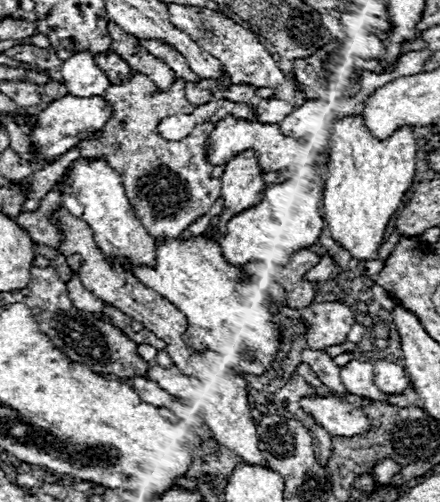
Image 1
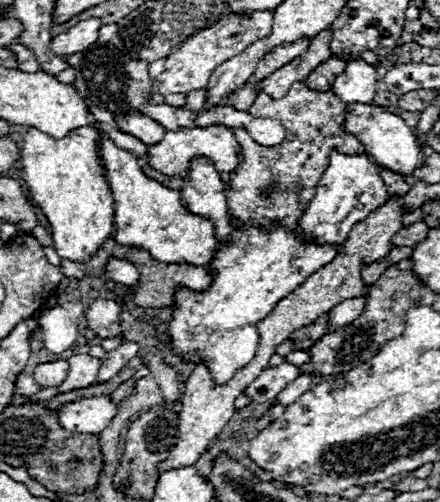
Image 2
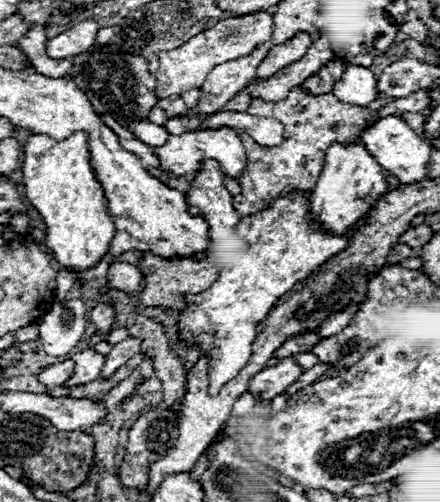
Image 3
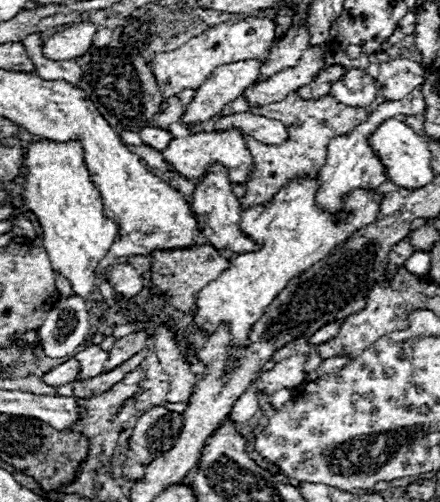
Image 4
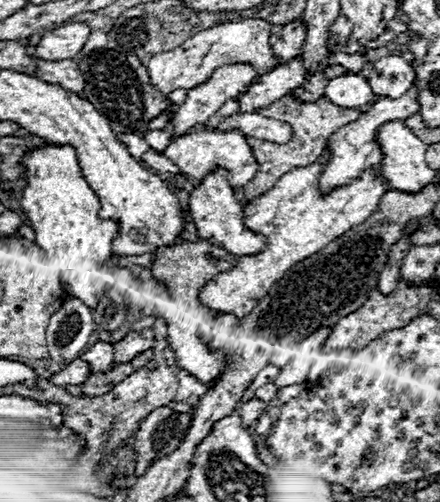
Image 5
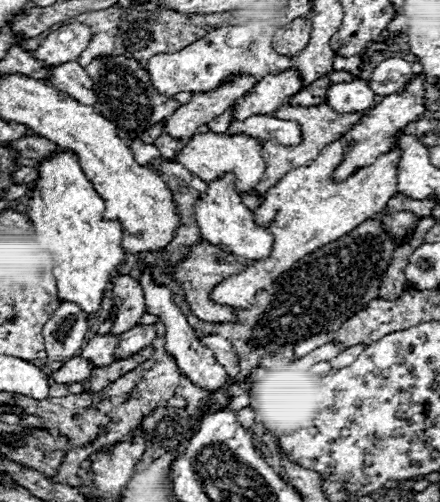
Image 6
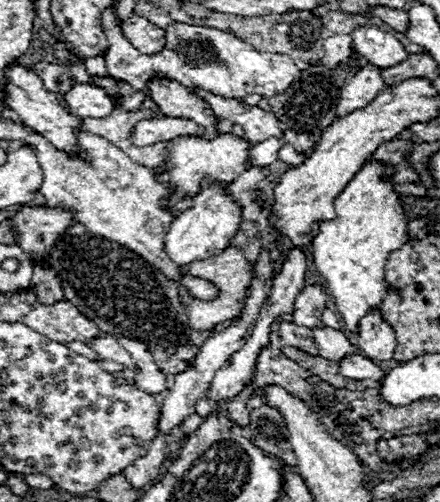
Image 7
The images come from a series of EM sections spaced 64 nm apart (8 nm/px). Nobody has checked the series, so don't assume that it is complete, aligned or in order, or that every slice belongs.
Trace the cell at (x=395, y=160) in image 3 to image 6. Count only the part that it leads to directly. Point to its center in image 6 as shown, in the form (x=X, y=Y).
(x=416, y=177)

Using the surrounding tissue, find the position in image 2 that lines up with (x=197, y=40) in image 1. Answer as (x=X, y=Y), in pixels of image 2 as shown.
(x=244, y=44)

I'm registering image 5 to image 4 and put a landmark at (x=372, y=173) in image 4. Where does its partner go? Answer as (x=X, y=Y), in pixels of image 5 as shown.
(x=368, y=172)

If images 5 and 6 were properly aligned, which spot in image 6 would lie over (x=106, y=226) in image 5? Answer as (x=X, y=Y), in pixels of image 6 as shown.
(x=110, y=227)

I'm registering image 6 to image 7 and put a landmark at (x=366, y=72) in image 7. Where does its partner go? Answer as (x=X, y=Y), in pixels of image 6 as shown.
(x=73, y=72)

